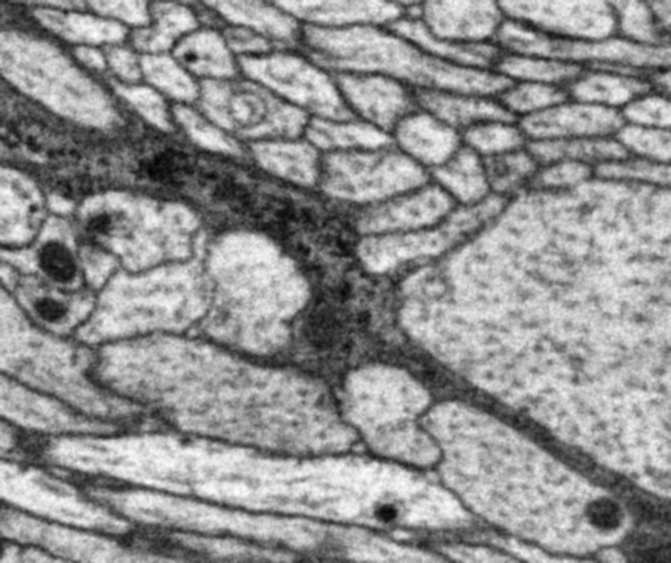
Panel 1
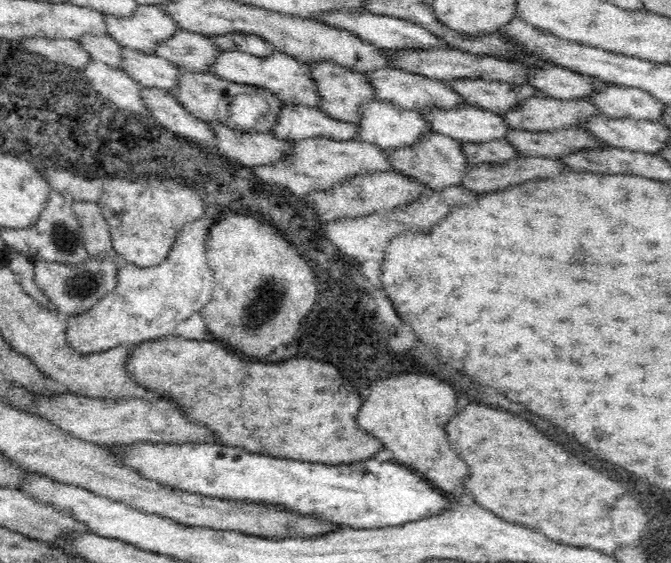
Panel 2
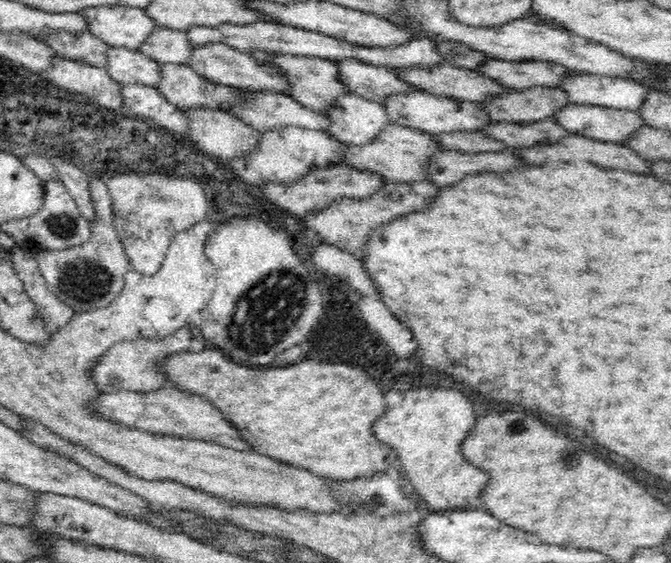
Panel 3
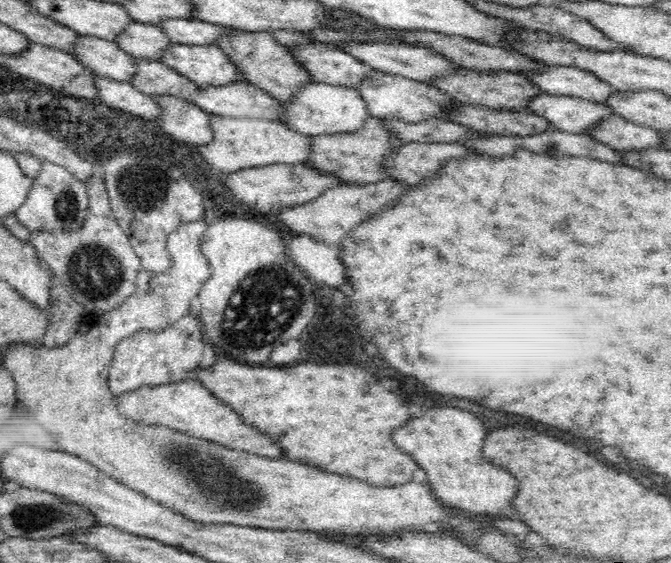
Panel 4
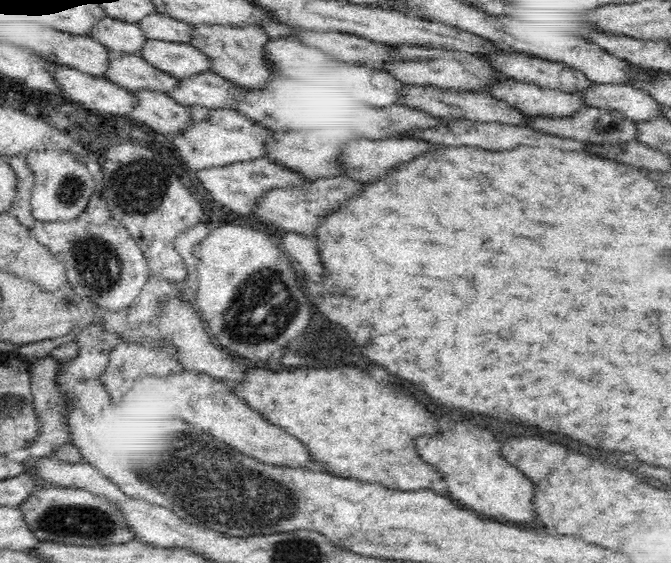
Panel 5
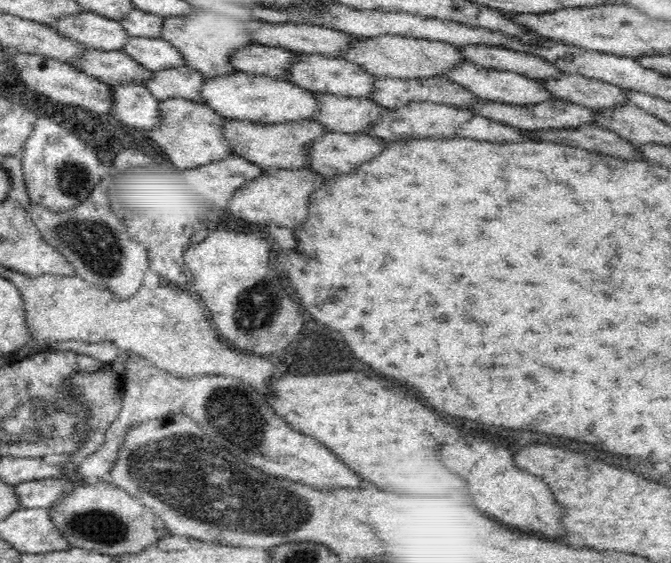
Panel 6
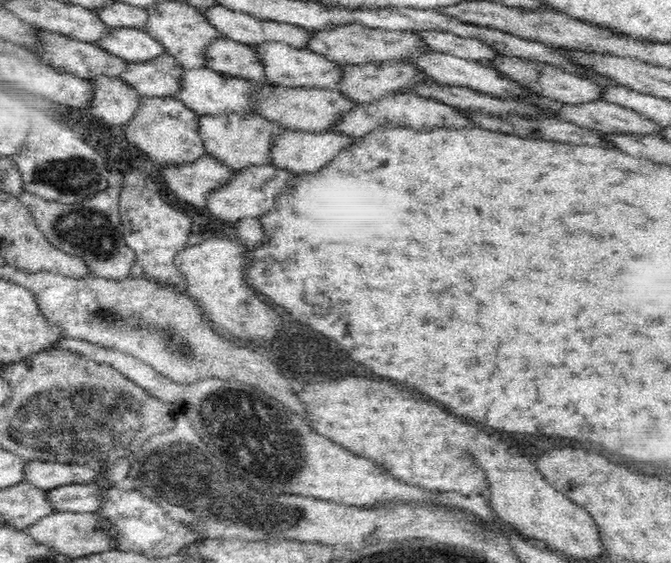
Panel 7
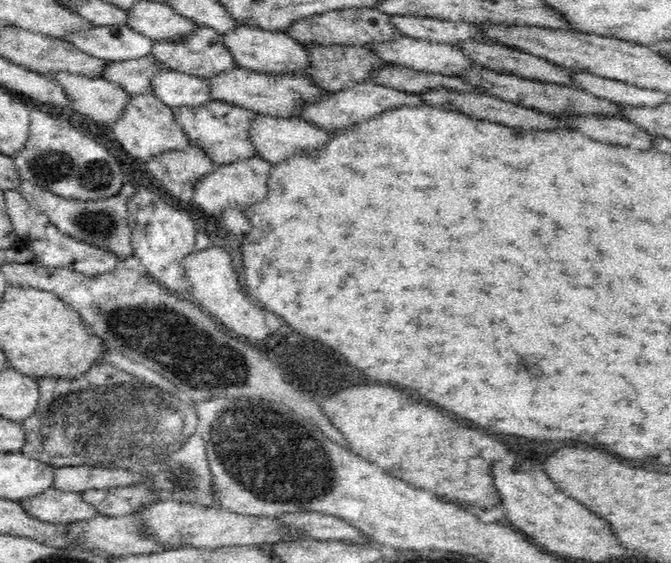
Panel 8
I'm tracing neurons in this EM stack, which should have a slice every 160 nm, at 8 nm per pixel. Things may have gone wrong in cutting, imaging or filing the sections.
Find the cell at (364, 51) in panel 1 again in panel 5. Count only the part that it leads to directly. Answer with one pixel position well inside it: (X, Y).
(125, 5)

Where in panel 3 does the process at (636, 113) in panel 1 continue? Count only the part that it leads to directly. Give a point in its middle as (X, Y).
(583, 88)

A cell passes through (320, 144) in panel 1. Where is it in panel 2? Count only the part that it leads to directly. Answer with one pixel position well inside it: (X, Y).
(294, 122)

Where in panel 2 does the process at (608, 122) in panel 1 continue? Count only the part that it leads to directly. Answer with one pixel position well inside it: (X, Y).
(536, 113)

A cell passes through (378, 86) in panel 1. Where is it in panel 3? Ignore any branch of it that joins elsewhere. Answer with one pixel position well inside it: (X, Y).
(313, 81)

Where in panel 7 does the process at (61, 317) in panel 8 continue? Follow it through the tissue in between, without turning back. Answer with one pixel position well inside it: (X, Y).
(0, 319)

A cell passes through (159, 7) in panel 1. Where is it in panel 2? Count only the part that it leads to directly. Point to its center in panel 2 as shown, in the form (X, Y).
(143, 31)

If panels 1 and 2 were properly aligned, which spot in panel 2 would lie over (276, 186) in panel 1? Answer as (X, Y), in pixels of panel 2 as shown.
(270, 183)

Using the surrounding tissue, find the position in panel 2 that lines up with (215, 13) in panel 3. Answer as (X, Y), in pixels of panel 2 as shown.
(213, 15)

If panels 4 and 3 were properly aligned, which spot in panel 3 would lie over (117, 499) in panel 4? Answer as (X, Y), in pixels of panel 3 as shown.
(123, 490)

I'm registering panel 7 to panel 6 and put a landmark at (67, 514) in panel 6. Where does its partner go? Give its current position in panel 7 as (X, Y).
(71, 516)

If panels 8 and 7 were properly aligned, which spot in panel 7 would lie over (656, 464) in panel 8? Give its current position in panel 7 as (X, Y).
(664, 469)

